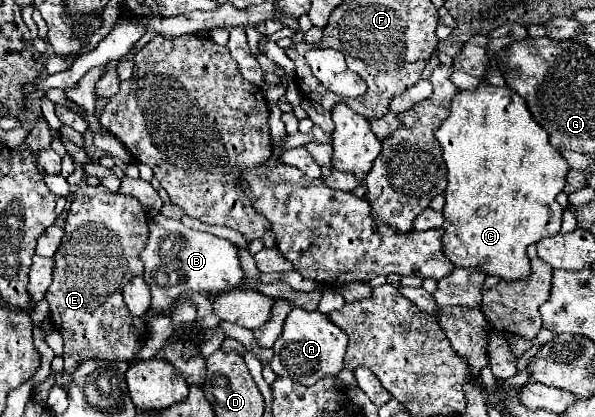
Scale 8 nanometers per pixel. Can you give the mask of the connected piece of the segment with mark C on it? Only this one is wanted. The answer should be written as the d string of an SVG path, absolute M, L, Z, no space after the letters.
M487 79L475 91L459 91L453 97L451 115L437 129L435 137L441 143L449 171L441 251L445 251L455 267L473 267L485 275L501 277L507 283L525 279L531 273L527 247L561 229L563 207L557 203L557 195L563 191L569 171L565 157L549 145L547 131L537 127L535 119L531 119L525 101L513 89L493 87Z

